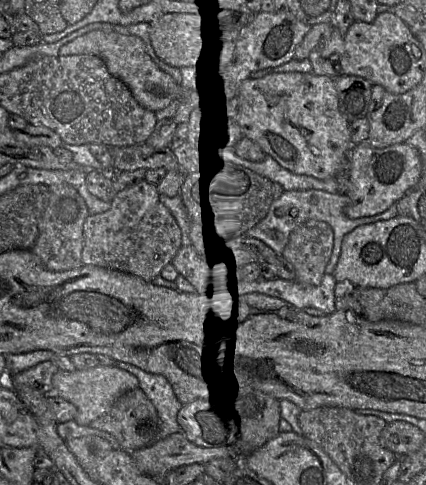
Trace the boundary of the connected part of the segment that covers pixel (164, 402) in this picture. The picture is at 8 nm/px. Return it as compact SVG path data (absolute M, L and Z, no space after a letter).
M114 360L113 363L115 367L127 371L137 378L139 388L155 406L159 418L156 442L172 433L179 432L177 414L182 404L168 380L162 375L146 372L126 362Z

